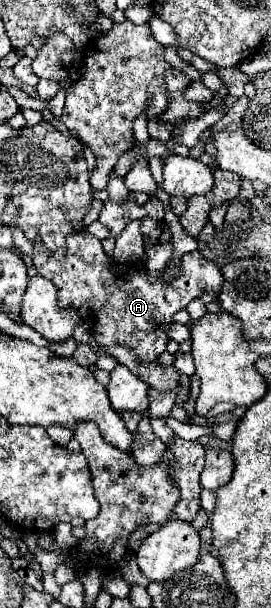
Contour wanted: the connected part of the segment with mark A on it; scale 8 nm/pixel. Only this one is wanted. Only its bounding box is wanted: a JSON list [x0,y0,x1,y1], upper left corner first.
[33,231,223,361]

